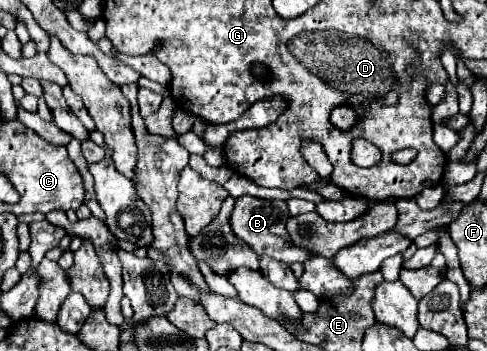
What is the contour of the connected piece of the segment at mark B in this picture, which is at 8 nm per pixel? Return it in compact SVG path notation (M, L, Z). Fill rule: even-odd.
M241 196L235 200L235 208L231 212L231 228L257 256L271 256L279 262L293 264L293 262L305 262L313 256L309 250L295 250L295 246L289 240L289 232L285 228L289 220L289 210L285 200L261 200L255 196Z

